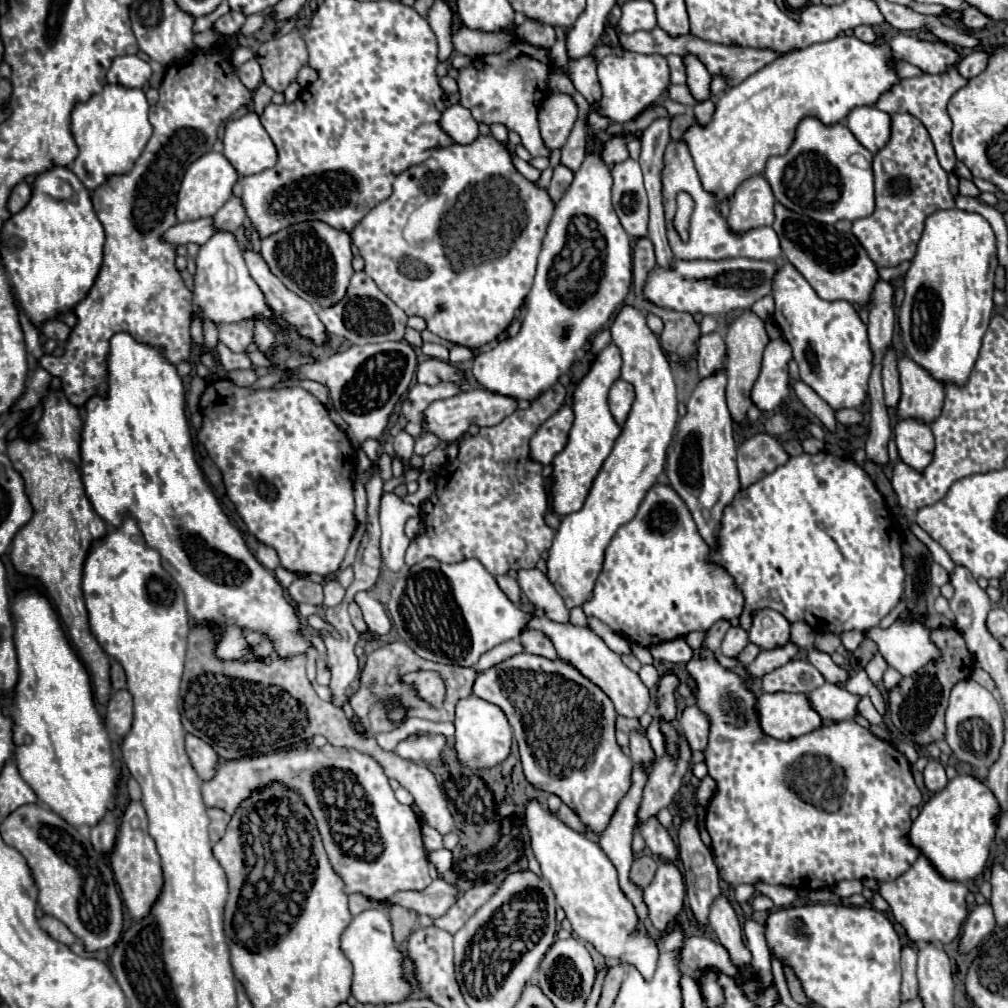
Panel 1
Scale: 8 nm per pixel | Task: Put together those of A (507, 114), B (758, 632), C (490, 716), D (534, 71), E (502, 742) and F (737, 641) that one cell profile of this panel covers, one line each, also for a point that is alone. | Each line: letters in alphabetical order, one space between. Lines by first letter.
A D
B
C E
F

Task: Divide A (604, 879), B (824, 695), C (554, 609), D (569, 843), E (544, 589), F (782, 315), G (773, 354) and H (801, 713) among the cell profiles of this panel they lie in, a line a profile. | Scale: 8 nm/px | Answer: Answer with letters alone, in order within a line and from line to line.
A D
B
C E
F
G
H

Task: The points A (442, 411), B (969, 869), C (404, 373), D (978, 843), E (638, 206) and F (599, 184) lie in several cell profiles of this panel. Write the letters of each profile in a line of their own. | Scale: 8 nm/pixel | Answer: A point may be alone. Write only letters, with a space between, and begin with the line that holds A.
A
B D
C
E
F

